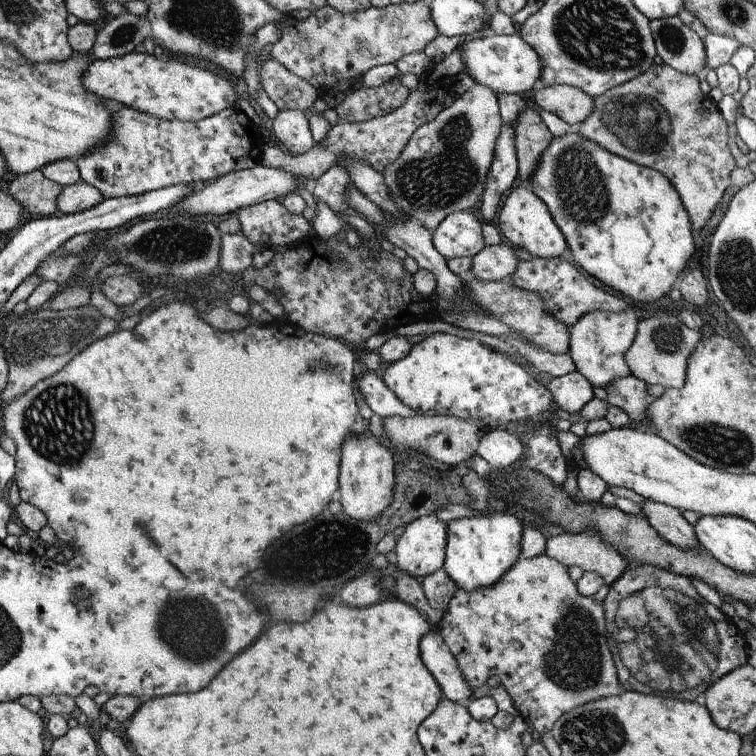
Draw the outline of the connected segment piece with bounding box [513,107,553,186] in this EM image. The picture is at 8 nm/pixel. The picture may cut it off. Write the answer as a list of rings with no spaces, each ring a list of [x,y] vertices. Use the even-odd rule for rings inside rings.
[[[526,107],[513,122],[514,146],[519,166],[518,176],[530,185],[529,176],[539,165],[539,156],[550,144],[553,134],[542,120],[540,111]]]

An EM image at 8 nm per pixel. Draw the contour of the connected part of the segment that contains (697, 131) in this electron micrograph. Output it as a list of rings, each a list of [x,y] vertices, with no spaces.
[[[664,62],[660,65],[653,64],[636,78],[594,98],[592,114],[576,127],[581,135],[611,153],[660,171],[678,191],[694,230],[700,230],[710,220],[723,192],[731,184],[730,173],[737,167],[728,147],[728,122],[710,95],[706,96],[700,91],[700,80],[701,77],[685,75]]]

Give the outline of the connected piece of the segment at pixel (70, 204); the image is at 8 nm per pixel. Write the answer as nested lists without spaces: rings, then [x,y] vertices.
[[[80,180],[61,190],[56,205],[62,215],[73,215],[91,209],[103,200],[103,194],[97,188]]]

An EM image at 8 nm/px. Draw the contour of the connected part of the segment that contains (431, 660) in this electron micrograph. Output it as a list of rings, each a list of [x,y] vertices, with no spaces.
[[[439,627],[426,631],[420,641],[422,662],[430,674],[439,684],[439,689],[447,699],[452,702],[468,702],[473,688],[467,684],[466,679],[458,668],[455,656],[444,642]]]

